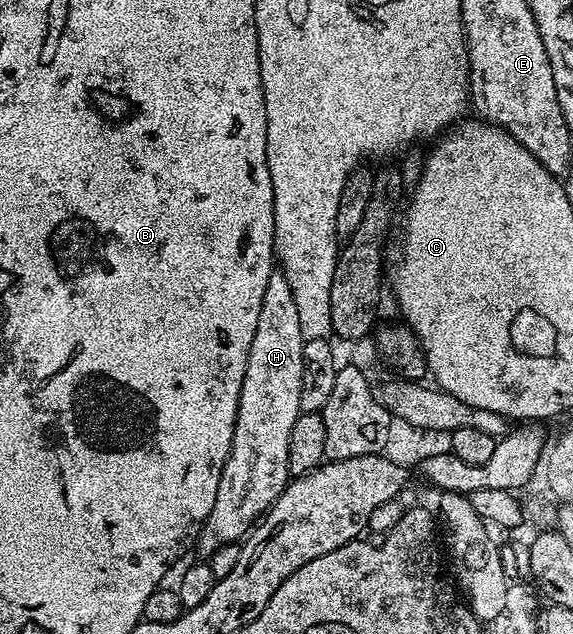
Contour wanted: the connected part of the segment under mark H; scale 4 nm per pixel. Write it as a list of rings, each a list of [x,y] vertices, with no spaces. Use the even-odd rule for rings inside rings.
[[[276,270],[268,278],[268,287],[264,290],[264,302],[260,306],[260,318],[256,322],[256,338],[252,338],[252,350],[248,350],[248,366],[244,370],[244,386],[240,390],[240,402],[238,403],[238,413],[236,414],[236,426],[232,434],[232,446],[228,458],[224,462],[224,470],[220,474],[220,486],[216,490],[216,502],[212,502],[212,514],[208,514],[205,524],[200,529],[200,535],[196,545],[197,551],[202,551],[206,558],[210,558],[218,548],[225,544],[237,544],[261,521],[262,517],[269,512],[270,507],[280,498],[280,494],[290,483],[292,475],[289,470],[289,439],[292,436],[292,428],[296,424],[299,413],[302,412],[300,406],[300,386],[302,385],[302,375],[304,374],[304,358],[302,357],[302,345],[304,337],[300,330],[300,313],[296,311],[296,298],[292,298],[292,286],[288,286],[288,278],[280,270]]]

